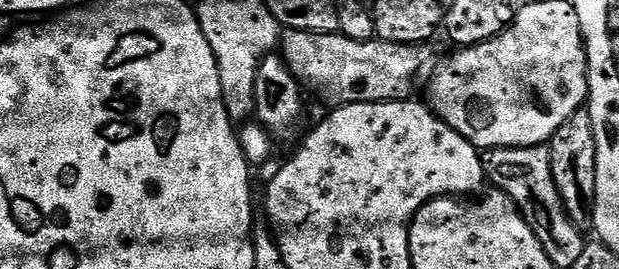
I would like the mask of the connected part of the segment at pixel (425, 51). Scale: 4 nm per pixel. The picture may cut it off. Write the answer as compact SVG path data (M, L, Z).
M290 30L283 35L282 57L290 72L305 87L308 86L324 102L329 102L329 107L349 106L359 102L393 102L407 99L418 78L425 72L429 73L434 66L434 54L429 45L402 45L390 41L372 39L369 42L350 40L339 32L335 34L311 34L301 30Z

